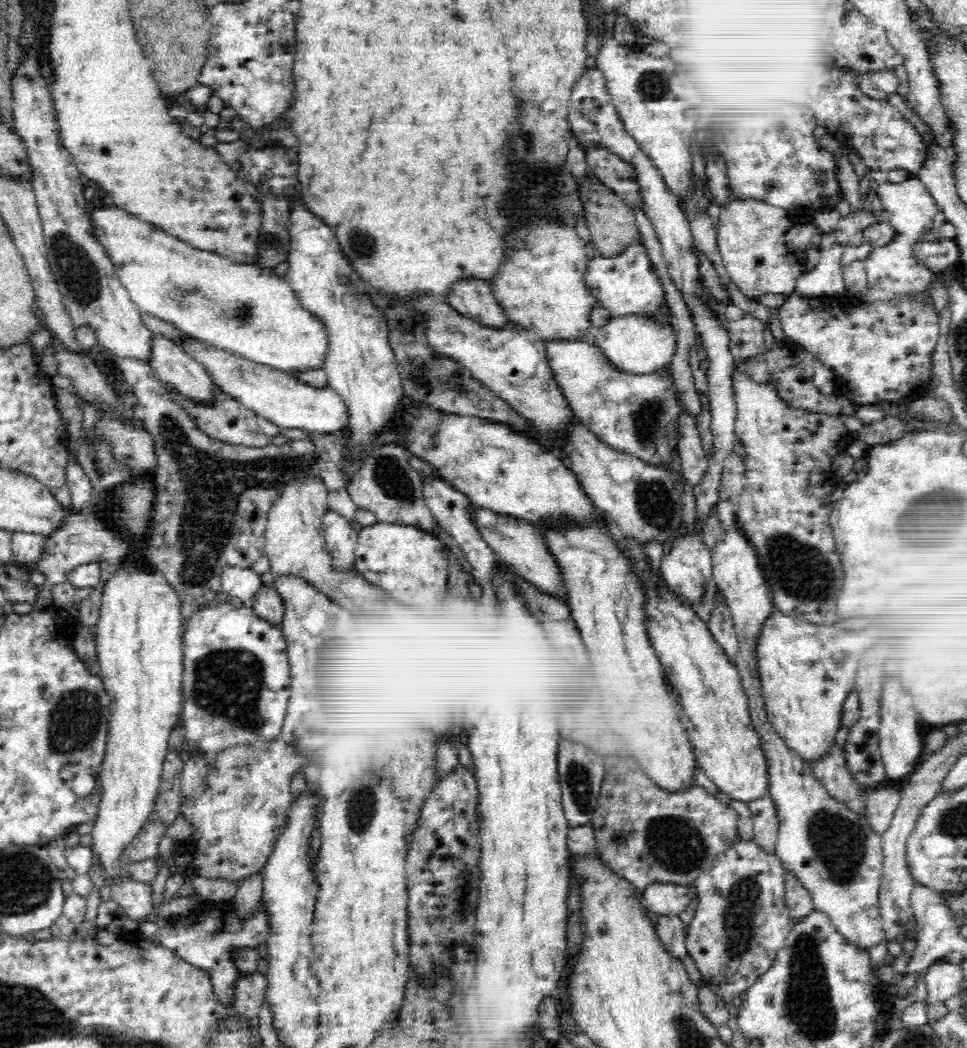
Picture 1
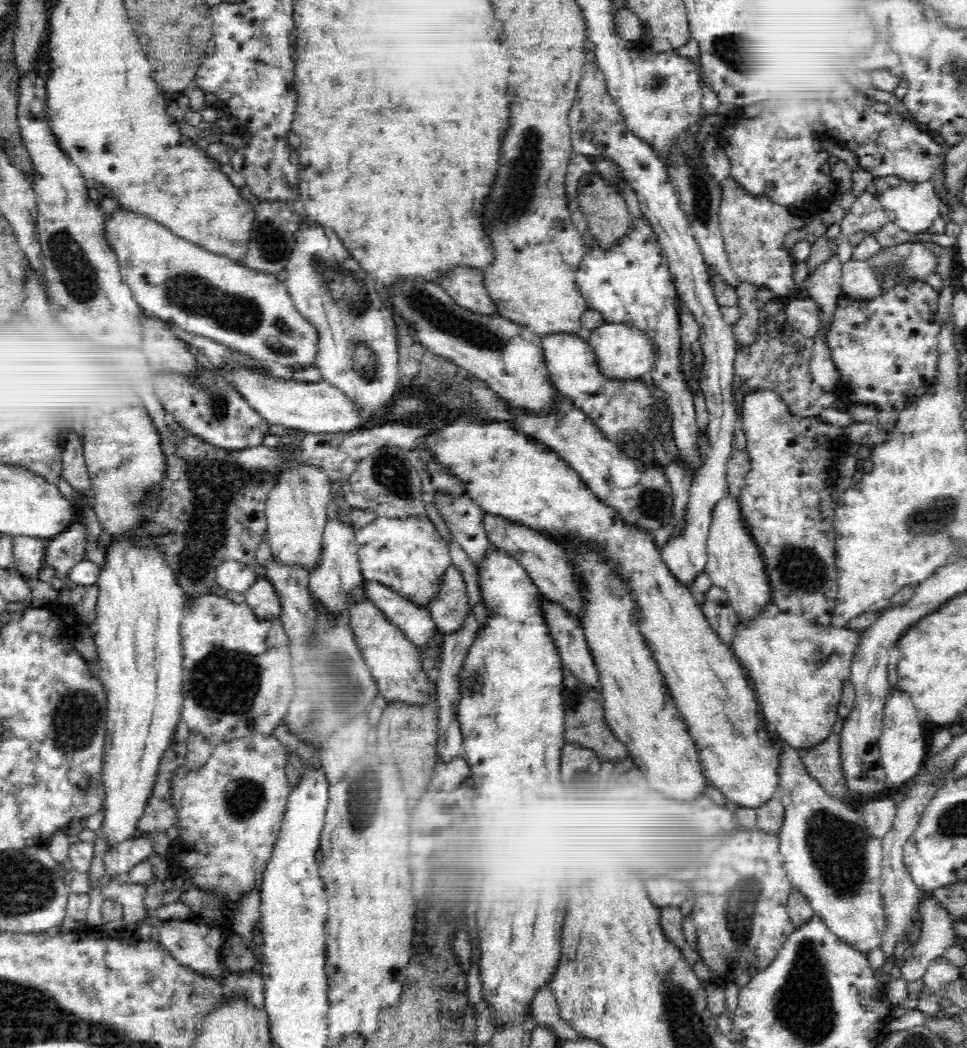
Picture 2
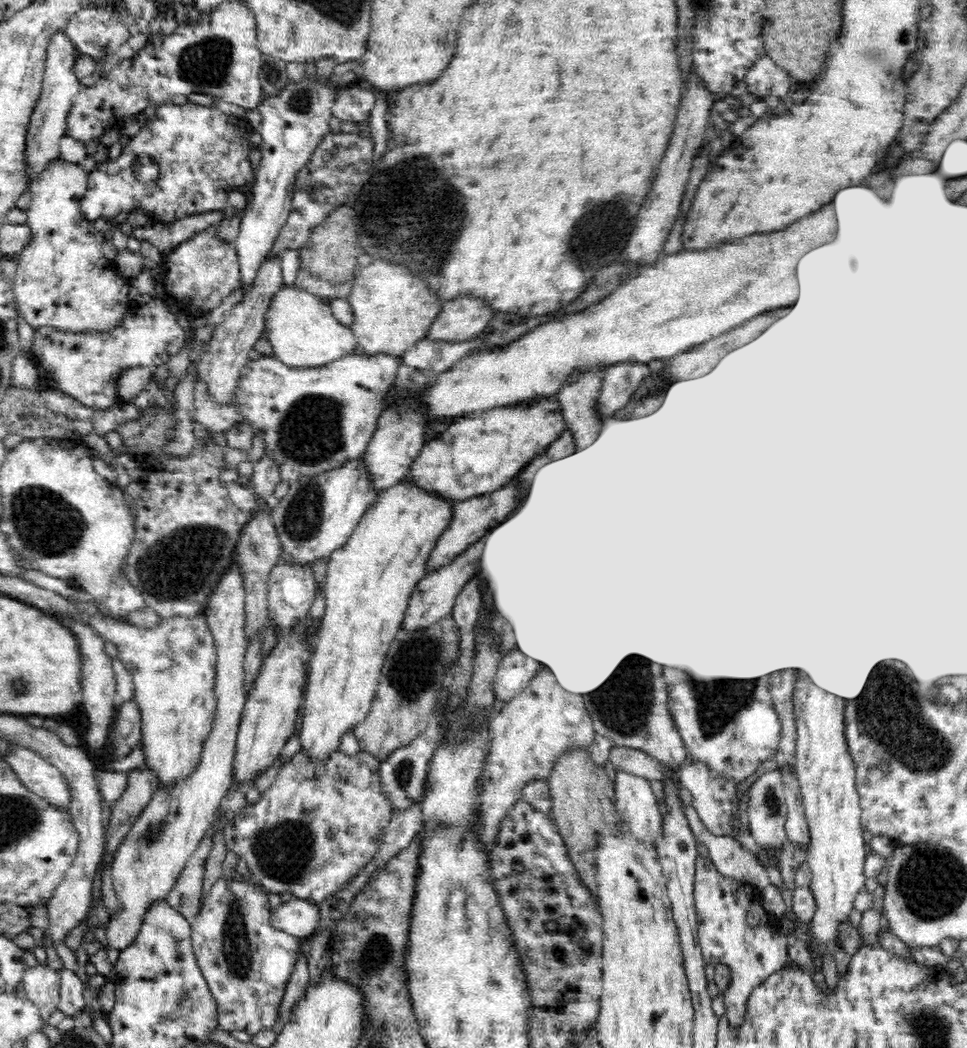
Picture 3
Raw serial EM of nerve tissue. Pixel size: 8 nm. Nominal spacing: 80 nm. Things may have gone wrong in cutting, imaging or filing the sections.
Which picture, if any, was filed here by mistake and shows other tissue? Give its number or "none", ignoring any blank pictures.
none

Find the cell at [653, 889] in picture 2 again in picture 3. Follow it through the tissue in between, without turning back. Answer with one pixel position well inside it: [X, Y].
[296, 917]

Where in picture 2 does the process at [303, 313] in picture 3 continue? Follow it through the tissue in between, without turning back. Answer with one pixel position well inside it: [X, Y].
[620, 353]

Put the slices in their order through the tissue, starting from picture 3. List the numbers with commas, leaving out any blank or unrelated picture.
3, 1, 2

